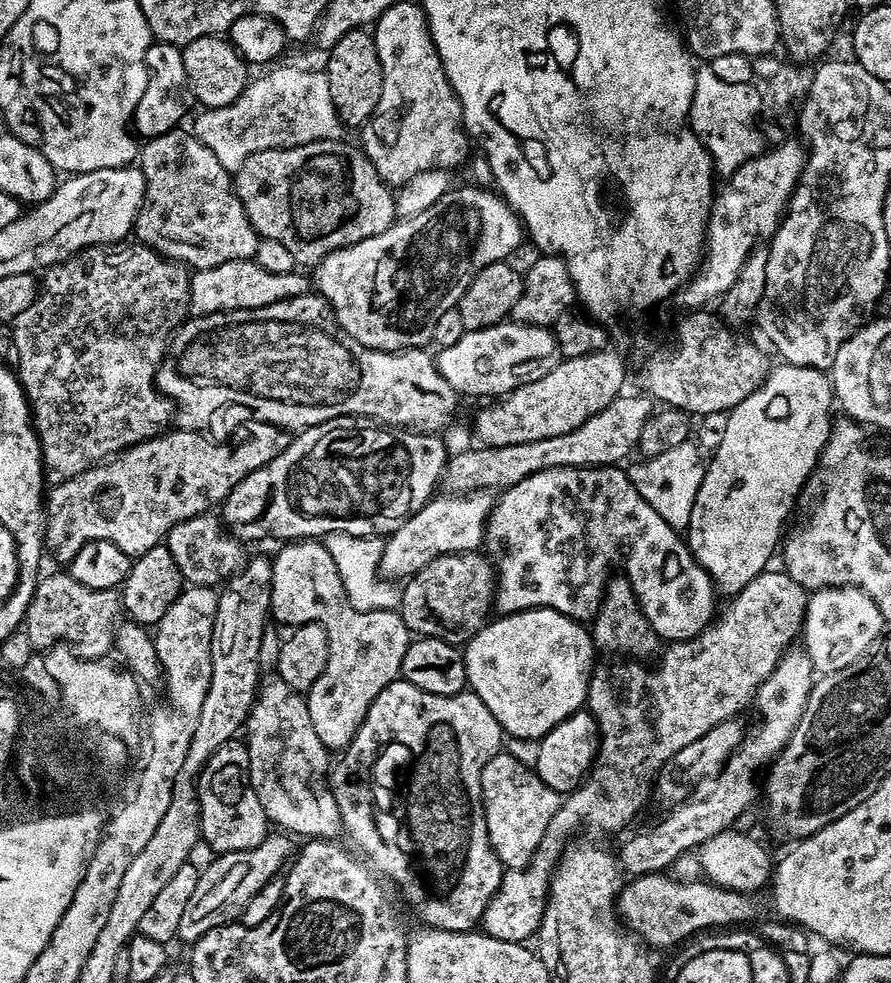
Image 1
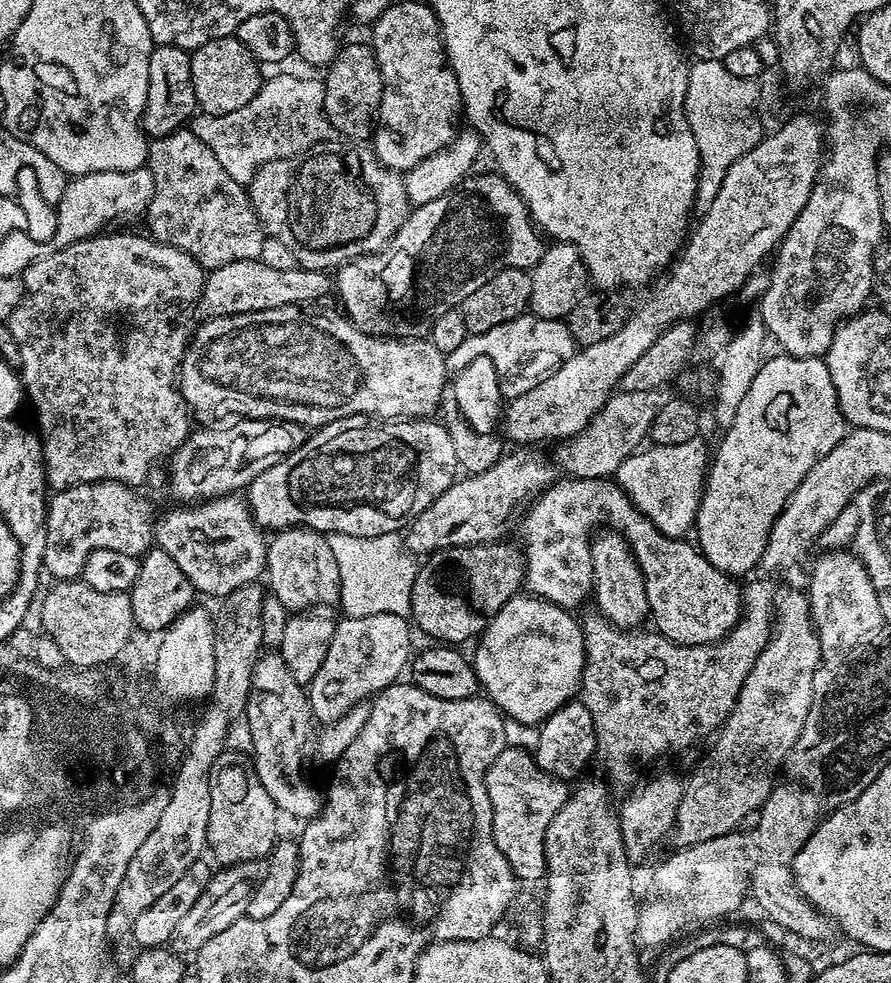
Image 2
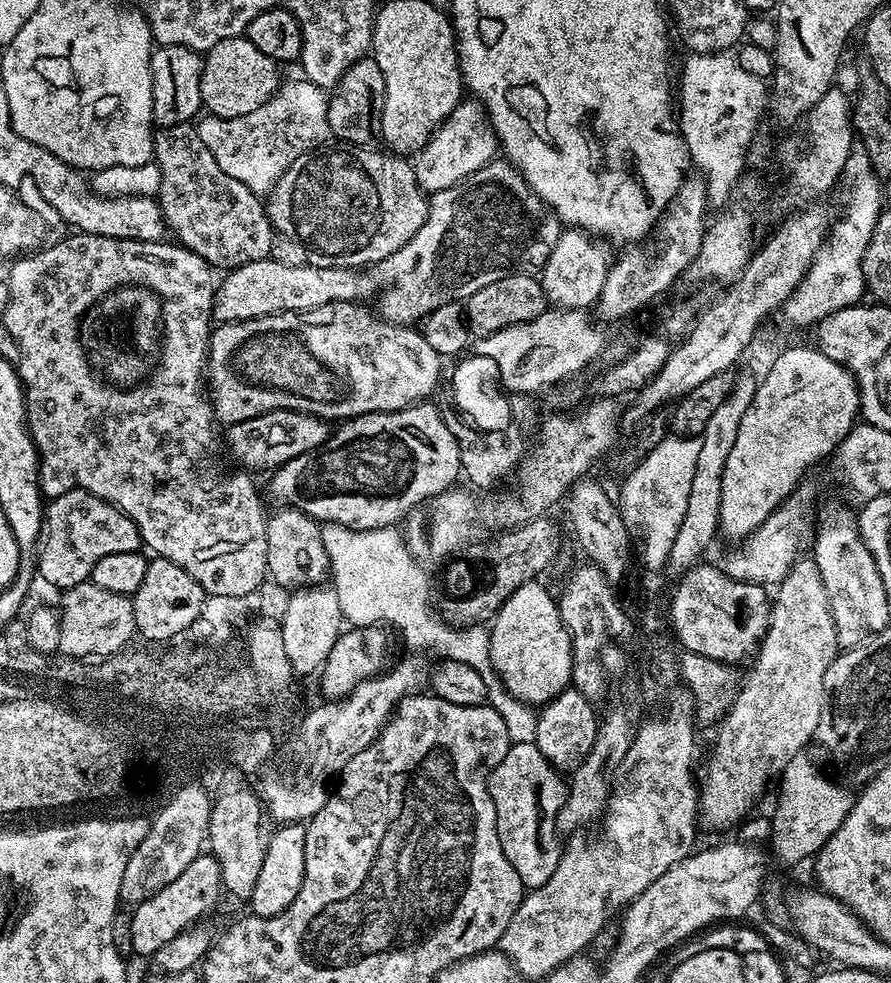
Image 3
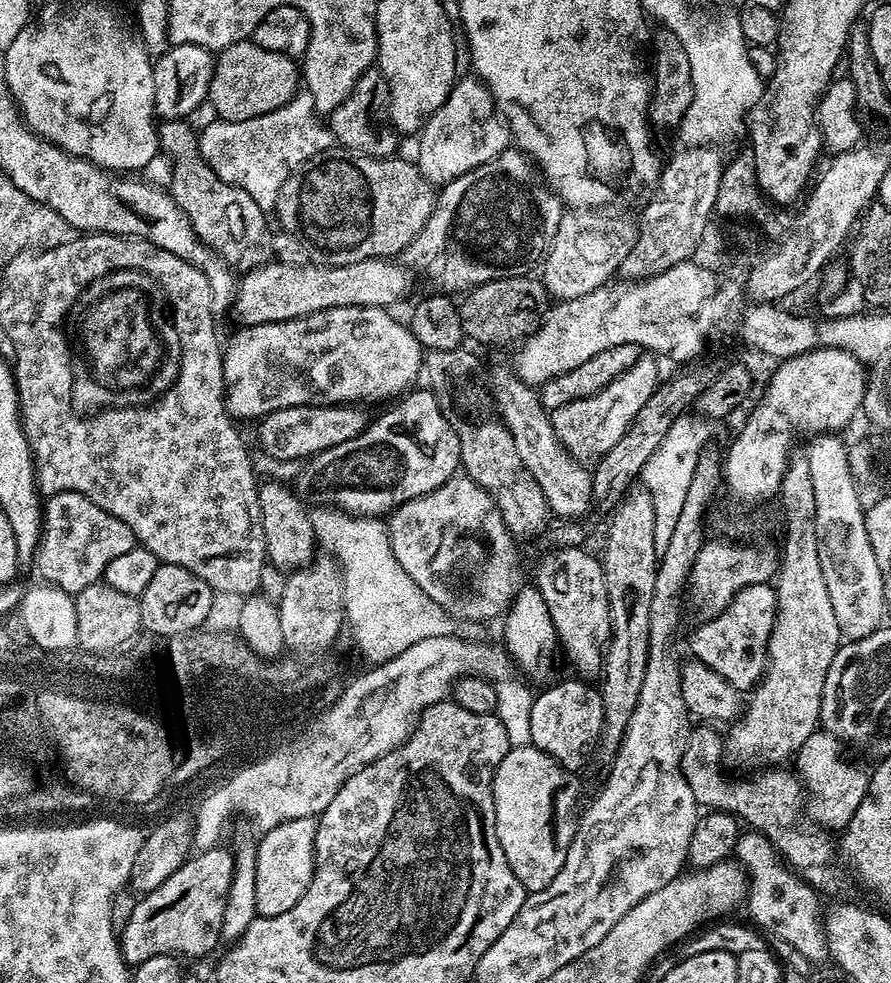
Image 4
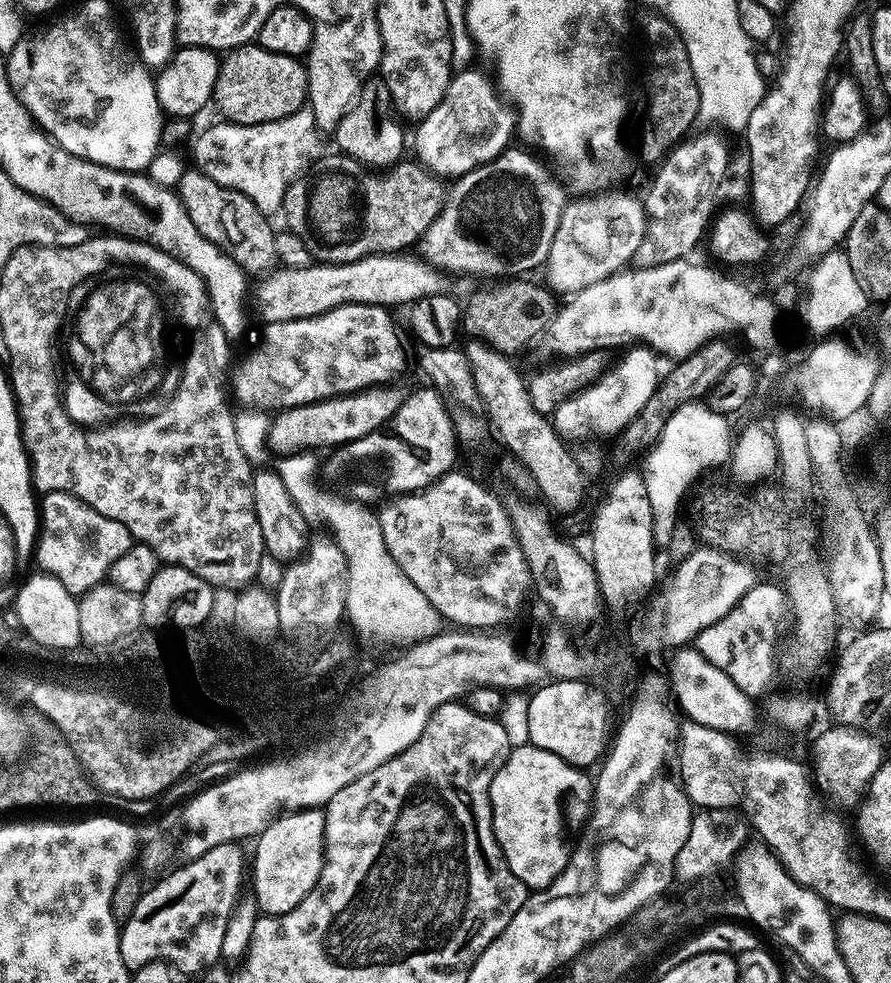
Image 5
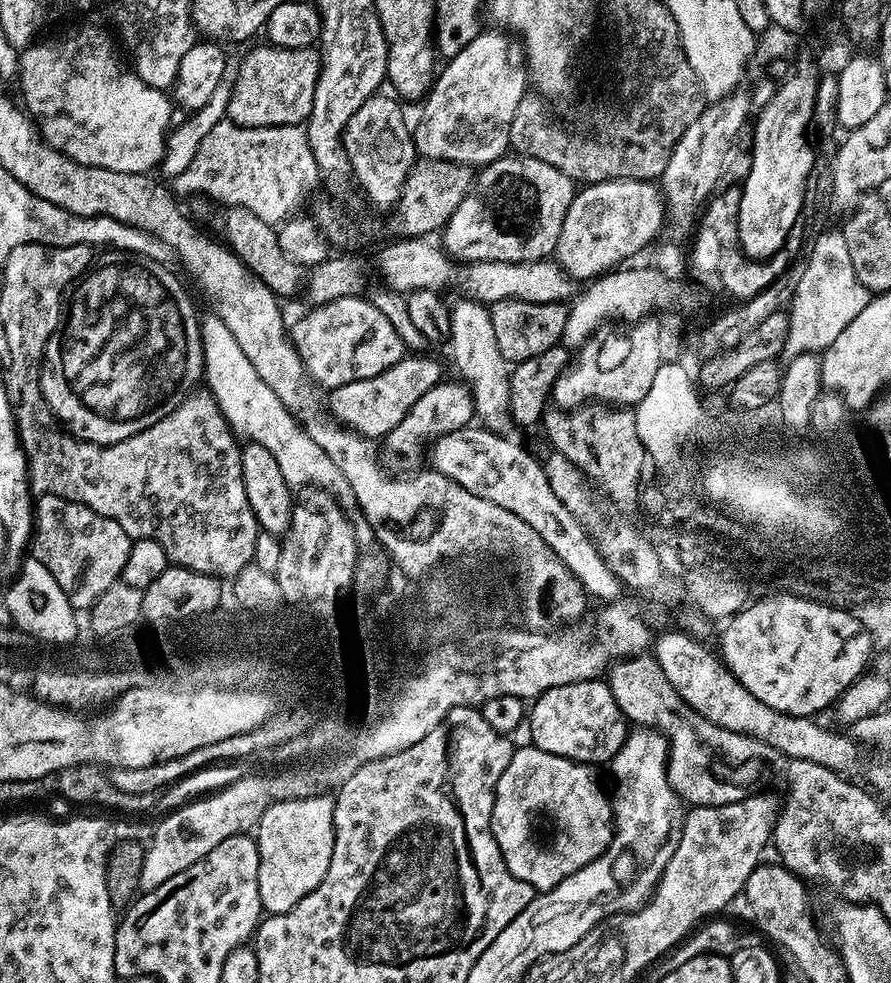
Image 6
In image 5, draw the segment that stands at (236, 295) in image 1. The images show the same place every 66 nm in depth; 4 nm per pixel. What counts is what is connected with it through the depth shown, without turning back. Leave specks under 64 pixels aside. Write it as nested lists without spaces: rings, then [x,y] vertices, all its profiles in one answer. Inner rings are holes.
[[[407,251],[386,252],[374,256],[364,256],[345,264],[313,262],[305,268],[279,267],[254,288],[254,304],[260,307],[263,323],[281,324],[291,320],[301,320],[320,316],[343,304],[392,304],[411,305],[418,298],[430,298],[434,294],[468,294],[473,291],[473,281],[468,278],[453,278],[441,272],[419,255]]]

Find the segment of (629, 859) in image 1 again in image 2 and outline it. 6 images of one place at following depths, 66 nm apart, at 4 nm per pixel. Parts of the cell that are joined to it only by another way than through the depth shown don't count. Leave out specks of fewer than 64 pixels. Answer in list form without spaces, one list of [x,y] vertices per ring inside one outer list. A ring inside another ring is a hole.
[[[803,591],[788,592],[781,600],[779,597],[774,614],[772,637],[762,654],[755,660],[750,674],[744,679],[734,710],[711,741],[712,749],[697,762],[696,769],[689,774],[688,780],[686,776],[684,793],[678,802],[674,825],[677,845],[710,842],[710,838],[725,836],[727,832],[736,831],[738,822],[746,814],[760,810],[776,787],[776,775],[781,775],[784,760],[790,754],[794,742],[798,742],[798,734],[802,734],[802,726],[806,722],[806,716],[810,714],[814,674],[822,664],[819,636],[812,620],[808,597]]]

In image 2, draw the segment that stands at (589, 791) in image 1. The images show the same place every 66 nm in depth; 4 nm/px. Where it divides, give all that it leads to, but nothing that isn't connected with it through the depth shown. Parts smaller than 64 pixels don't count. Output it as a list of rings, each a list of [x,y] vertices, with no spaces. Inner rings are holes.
[[[756,580],[749,588],[745,587],[743,589],[740,620],[728,635],[723,636],[721,640],[716,640],[713,644],[682,646],[681,644],[670,642],[665,636],[660,635],[660,633],[655,630],[649,630],[649,632],[640,630],[620,631],[617,628],[613,628],[607,620],[601,619],[600,616],[596,614],[592,614],[592,617],[590,617],[588,621],[584,620],[582,624],[584,634],[584,673],[580,679],[578,699],[581,704],[586,706],[586,710],[590,710],[590,718],[594,718],[594,730],[596,731],[595,759],[598,761],[598,764],[600,760],[601,766],[604,767],[605,774],[603,773],[603,775],[606,777],[607,783],[611,785],[613,789],[631,789],[633,785],[637,783],[635,764],[638,763],[639,760],[656,760],[659,756],[666,755],[667,752],[676,752],[679,748],[690,747],[695,740],[700,740],[703,736],[709,735],[708,737],[711,737],[734,710],[736,699],[744,685],[744,679],[748,677],[750,670],[755,664],[755,660],[762,654],[764,647],[766,647],[772,637],[773,625],[774,596],[772,598],[772,588],[764,580]]]

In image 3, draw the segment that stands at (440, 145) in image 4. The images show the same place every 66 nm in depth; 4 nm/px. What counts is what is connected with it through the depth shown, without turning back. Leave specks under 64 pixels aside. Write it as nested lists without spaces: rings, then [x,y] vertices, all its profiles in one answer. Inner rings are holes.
[[[475,98],[461,99],[460,104],[440,123],[439,128],[432,133],[423,148],[415,153],[416,181],[425,194],[441,192],[462,182],[482,166],[486,166],[497,152],[496,131],[488,121],[484,105]]]

